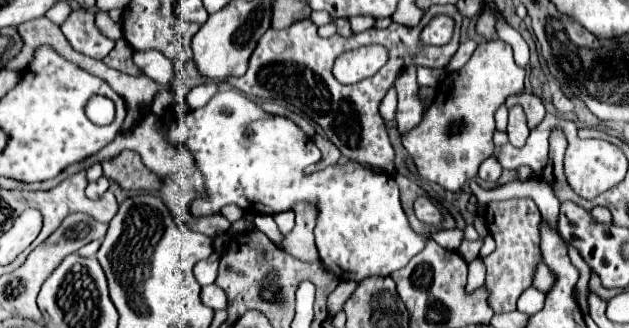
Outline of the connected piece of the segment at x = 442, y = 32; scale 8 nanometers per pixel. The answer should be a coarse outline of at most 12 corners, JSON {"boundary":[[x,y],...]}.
{"boundary":[[435,16],[421,44],[443,46],[451,40],[453,18]]}

